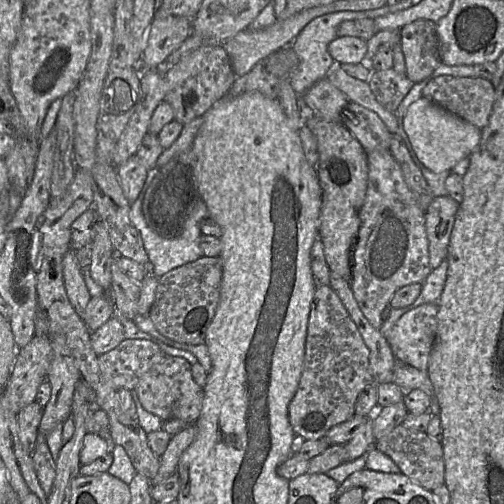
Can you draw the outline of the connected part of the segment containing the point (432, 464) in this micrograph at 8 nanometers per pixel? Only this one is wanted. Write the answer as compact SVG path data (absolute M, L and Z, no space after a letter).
M399 425L382 438L375 440L374 447L389 456L402 474L426 490L432 491L444 485L445 464L442 444L425 432Z

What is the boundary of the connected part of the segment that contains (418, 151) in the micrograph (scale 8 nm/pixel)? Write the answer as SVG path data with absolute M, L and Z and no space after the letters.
M420 98L408 107L403 118L403 129L417 159L434 173L449 171L459 161L469 157L482 135L482 129L426 98Z

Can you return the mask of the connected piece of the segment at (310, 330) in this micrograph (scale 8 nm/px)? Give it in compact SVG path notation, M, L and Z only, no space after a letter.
M317 285L307 326L303 371L288 407L289 422L294 433L306 440L323 439L332 427L354 417L357 398L369 384L375 382L369 367L368 347L337 293L329 285Z

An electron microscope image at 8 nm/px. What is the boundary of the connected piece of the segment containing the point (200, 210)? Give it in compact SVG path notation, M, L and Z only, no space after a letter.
M201 197L197 200L191 214L185 221L182 232L173 239L162 238L147 225L142 213L141 202L142 199L137 199L130 204L130 219L141 236L143 247L148 256L149 262L154 267L156 277L161 277L177 267L194 262L203 257L199 243L202 235L200 224L205 218L209 217L209 212Z

